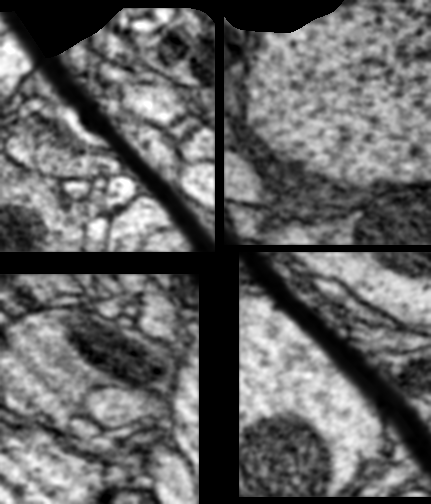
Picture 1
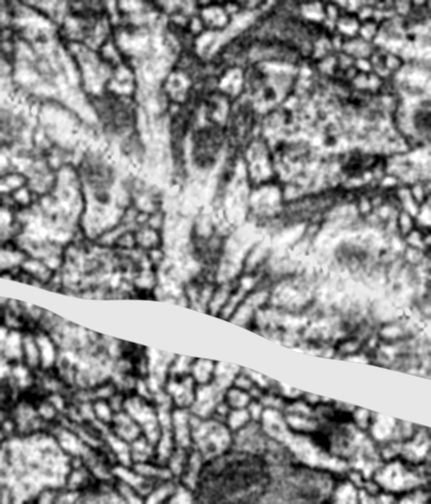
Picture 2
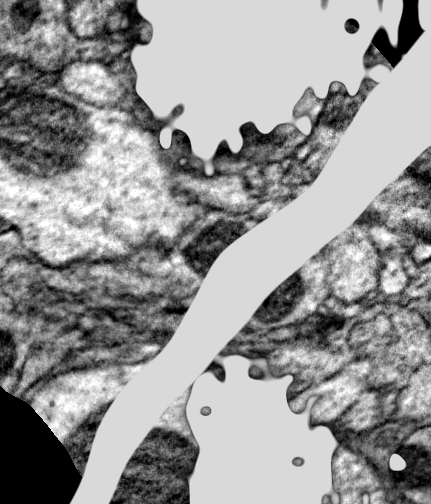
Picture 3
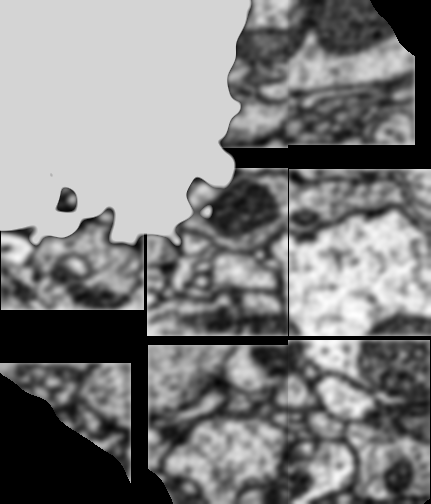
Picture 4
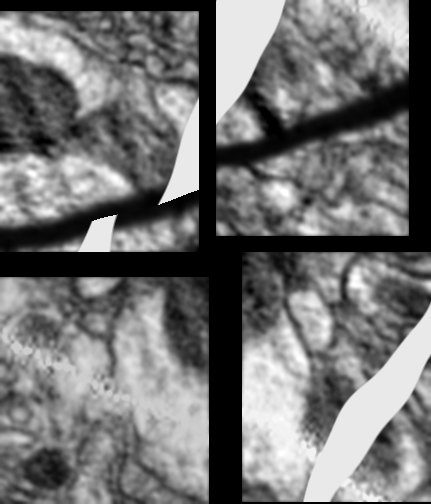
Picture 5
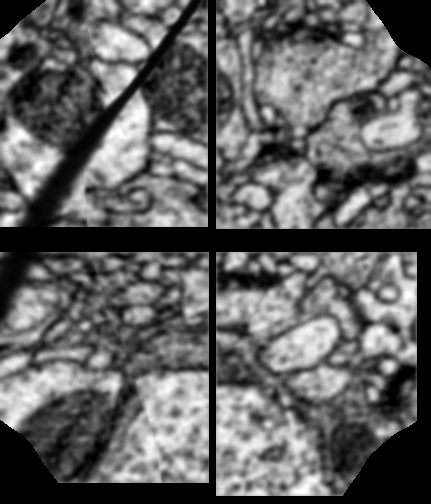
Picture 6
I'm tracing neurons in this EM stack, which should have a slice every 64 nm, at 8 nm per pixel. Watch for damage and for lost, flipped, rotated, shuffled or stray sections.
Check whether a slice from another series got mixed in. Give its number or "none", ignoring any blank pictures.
2

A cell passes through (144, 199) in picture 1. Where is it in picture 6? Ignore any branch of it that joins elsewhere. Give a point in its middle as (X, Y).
(296, 211)

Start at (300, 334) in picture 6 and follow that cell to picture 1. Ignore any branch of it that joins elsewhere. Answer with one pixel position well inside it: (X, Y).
(230, 175)

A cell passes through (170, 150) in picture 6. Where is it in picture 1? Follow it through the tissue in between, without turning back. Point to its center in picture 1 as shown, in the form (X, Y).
(158, 318)

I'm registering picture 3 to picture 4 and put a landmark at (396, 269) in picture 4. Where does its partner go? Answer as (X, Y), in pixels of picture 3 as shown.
(51, 210)

